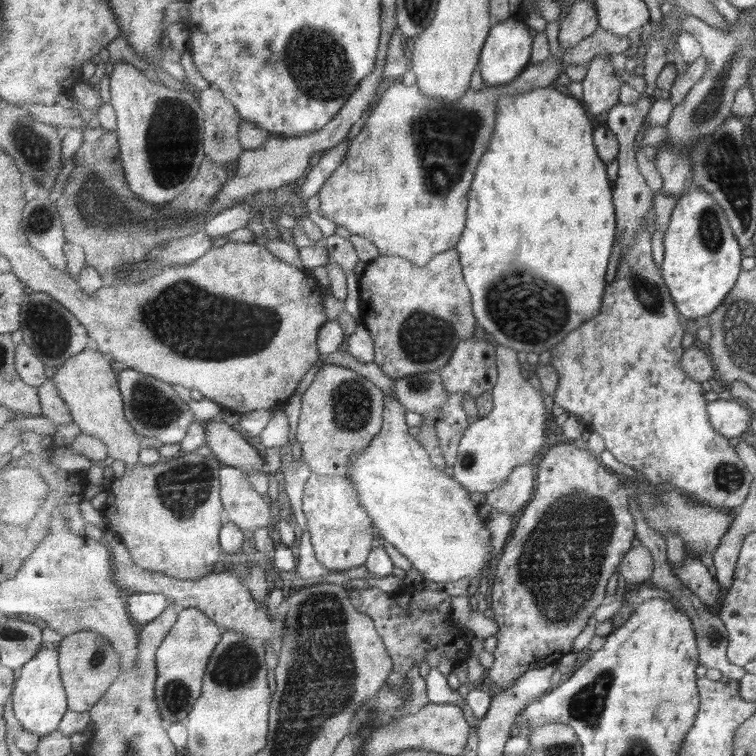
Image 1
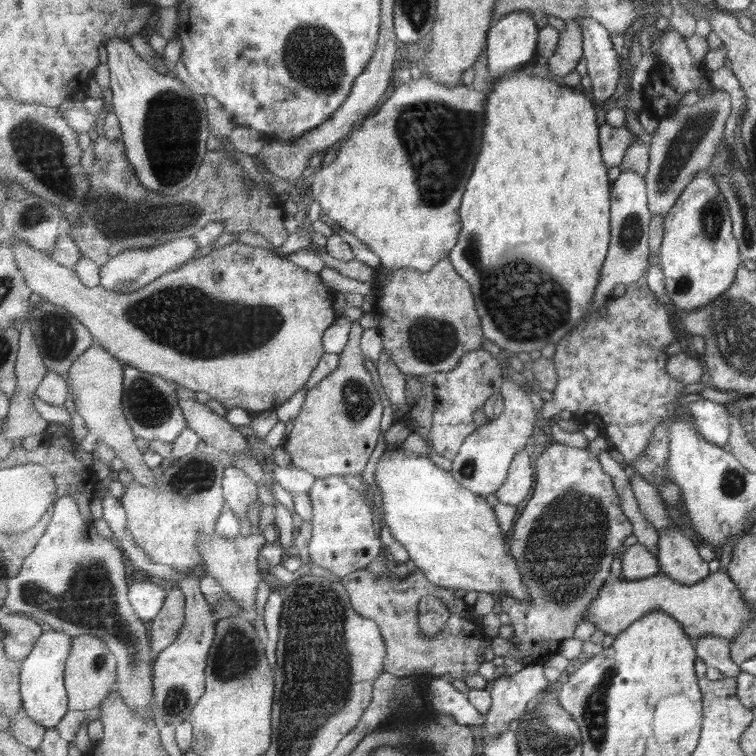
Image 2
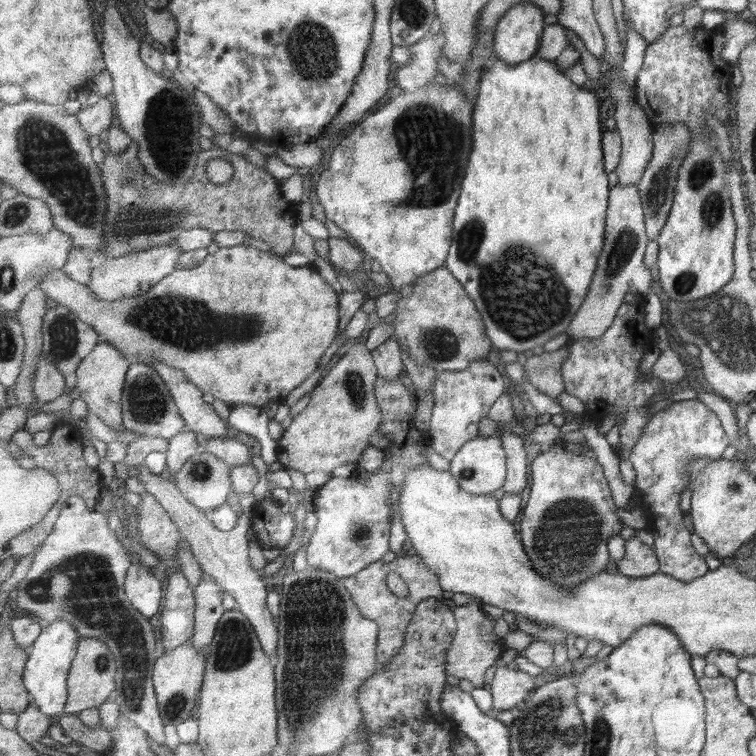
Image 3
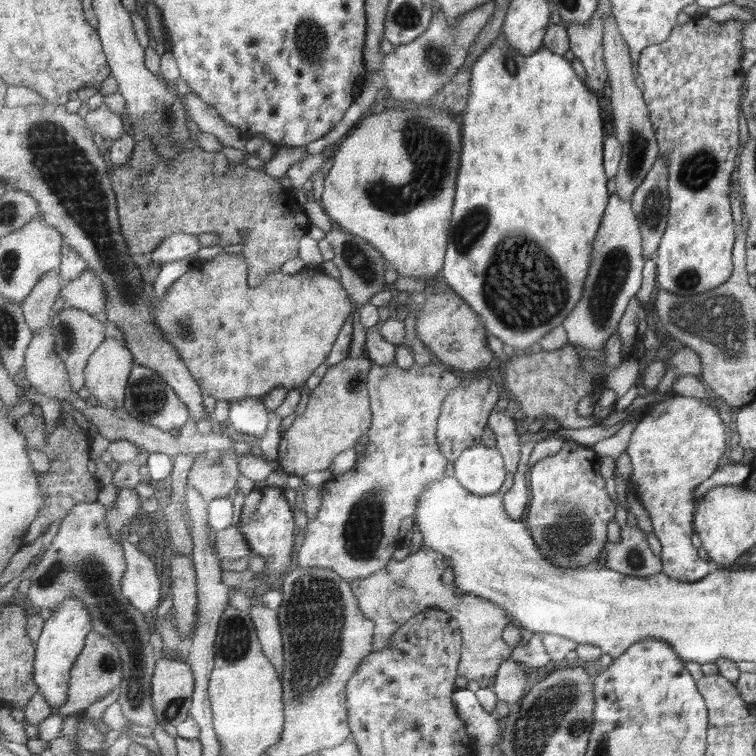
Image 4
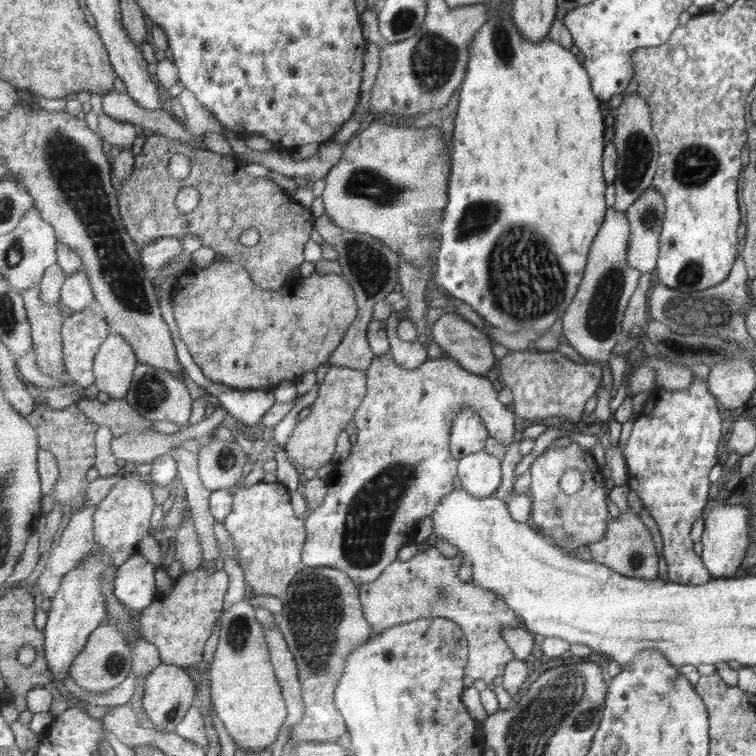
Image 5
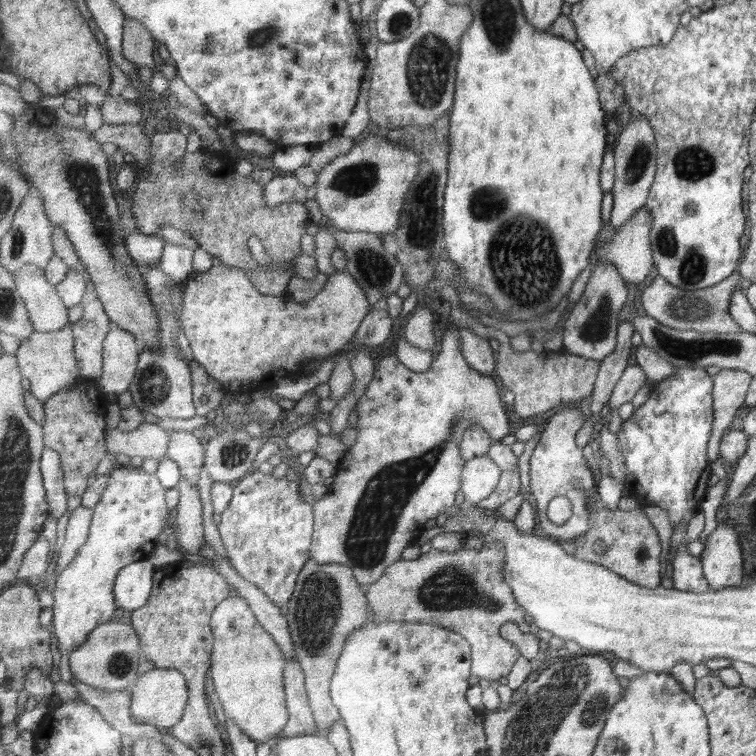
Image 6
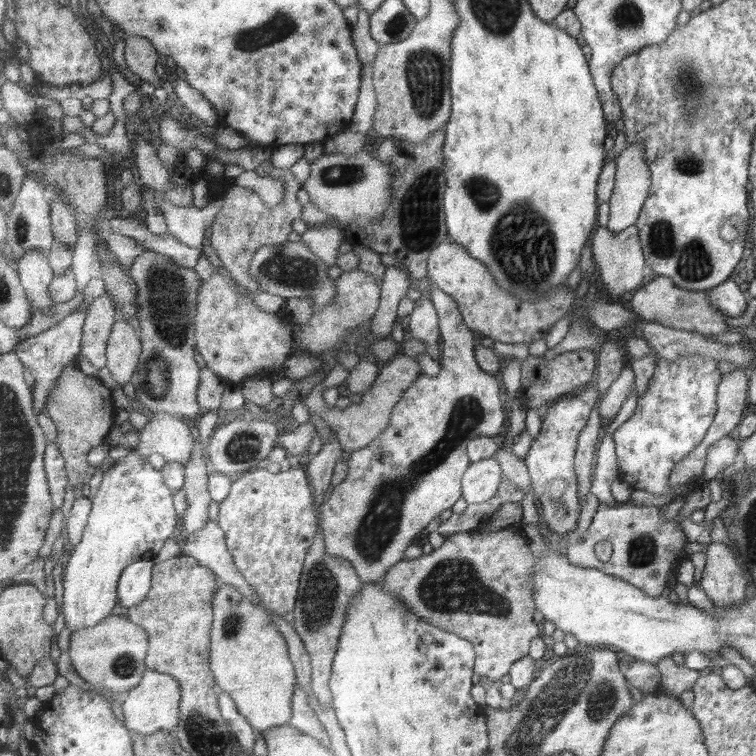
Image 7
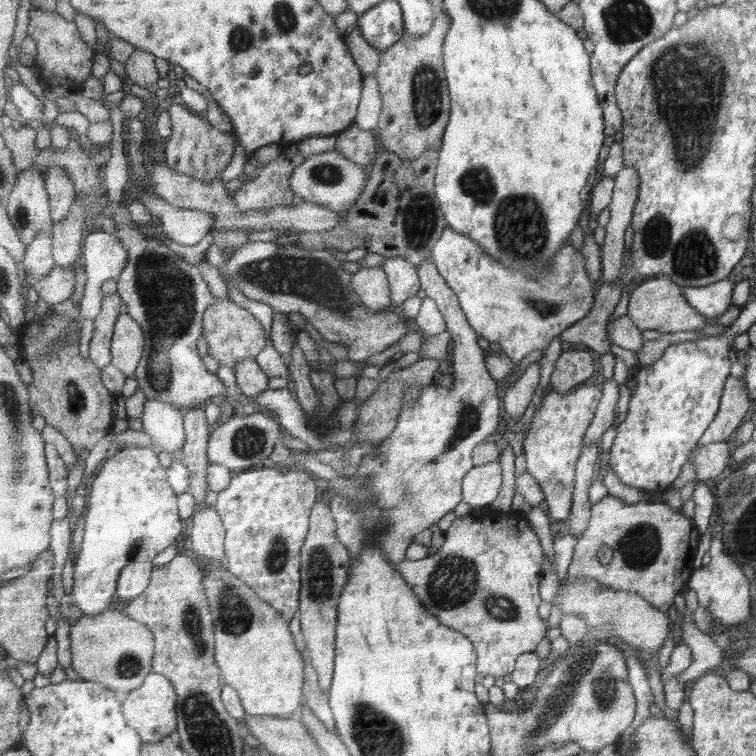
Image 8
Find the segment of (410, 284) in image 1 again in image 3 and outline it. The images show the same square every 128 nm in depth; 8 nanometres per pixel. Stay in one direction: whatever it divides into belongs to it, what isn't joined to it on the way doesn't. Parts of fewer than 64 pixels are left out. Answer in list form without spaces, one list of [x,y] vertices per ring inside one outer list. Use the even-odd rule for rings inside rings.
[[[445,266],[420,276],[412,284],[413,293],[399,299],[395,313],[395,337],[407,346],[419,366],[431,366],[438,372],[459,372],[477,360],[487,359],[493,342],[475,301]]]

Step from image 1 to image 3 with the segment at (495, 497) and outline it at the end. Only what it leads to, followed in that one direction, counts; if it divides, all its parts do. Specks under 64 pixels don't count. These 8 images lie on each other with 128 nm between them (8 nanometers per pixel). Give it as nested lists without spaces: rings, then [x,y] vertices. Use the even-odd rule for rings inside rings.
[[[501,428],[503,437],[503,447],[507,453],[506,483],[502,490],[505,494],[521,494],[529,486],[529,474],[532,474],[529,468],[529,456],[527,449],[523,446],[523,437]]]

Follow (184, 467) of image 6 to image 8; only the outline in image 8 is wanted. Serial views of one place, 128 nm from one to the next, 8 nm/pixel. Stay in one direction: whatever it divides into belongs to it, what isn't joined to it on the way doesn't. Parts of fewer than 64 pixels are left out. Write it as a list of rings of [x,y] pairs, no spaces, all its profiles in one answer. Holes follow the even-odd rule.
[[[148,399],[141,420],[142,429],[153,438],[153,450],[172,456],[184,448],[184,410],[159,400]]]

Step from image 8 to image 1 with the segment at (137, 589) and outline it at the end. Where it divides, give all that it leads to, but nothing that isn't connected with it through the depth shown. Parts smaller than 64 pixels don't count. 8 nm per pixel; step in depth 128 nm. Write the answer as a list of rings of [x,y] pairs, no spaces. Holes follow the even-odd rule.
[[[136,593],[127,597],[127,611],[141,626],[150,624],[166,612],[171,600],[162,593]]]

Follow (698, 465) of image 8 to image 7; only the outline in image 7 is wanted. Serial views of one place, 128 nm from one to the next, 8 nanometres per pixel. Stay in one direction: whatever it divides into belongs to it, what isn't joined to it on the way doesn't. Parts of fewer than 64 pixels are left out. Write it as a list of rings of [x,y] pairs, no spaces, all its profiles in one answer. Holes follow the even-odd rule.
[[[734,435],[721,437],[711,446],[707,446],[705,452],[705,466],[703,477],[711,480],[717,472],[734,463],[735,457],[740,455],[740,444],[735,442]]]

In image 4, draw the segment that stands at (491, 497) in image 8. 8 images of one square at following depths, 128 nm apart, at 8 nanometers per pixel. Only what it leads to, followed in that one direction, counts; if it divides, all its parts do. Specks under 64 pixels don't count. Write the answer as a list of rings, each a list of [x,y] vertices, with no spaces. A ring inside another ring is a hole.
[[[483,444],[463,451],[453,465],[454,477],[477,496],[500,492],[508,472],[502,452]]]

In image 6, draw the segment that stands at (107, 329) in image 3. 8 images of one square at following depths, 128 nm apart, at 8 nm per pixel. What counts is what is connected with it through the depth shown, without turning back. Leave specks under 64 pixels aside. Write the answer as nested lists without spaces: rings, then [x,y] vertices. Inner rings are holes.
[[[217,265],[211,267],[207,272],[200,273],[199,271],[191,273],[187,280],[185,281],[185,286],[181,287],[183,292],[183,303],[181,304],[181,314],[182,324],[184,329],[184,334],[188,339],[190,349],[194,358],[215,380],[219,380],[220,384],[223,385],[226,391],[230,392],[257,392],[257,391],[270,391],[279,384],[281,379],[286,379],[290,377],[291,374],[297,372],[297,370],[302,370],[305,364],[311,364],[311,362],[323,361],[325,358],[329,358],[331,354],[335,354],[337,351],[341,350],[347,344],[353,342],[361,323],[370,314],[371,302],[367,300],[366,292],[363,292],[363,288],[355,280],[354,276],[351,276],[346,270],[337,271],[335,274],[329,275],[326,283],[319,293],[317,293],[312,299],[307,301],[307,303],[299,303],[293,301],[290,296],[271,296],[263,294],[254,285],[254,281],[250,279],[243,269],[233,267],[231,265]]]

